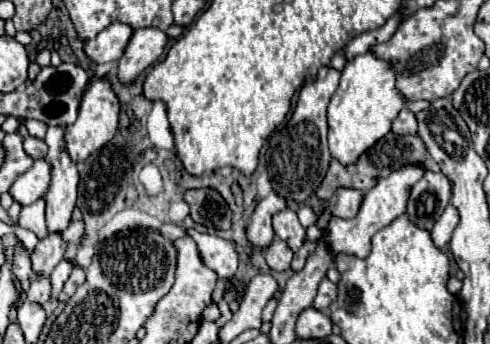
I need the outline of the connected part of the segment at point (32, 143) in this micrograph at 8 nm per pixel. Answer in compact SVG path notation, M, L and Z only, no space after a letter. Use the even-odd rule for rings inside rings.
M24 135L24 149L26 149L26 153L32 159L38 159L38 157L44 157L46 155L46 143L40 141L40 139L28 137L28 135Z

